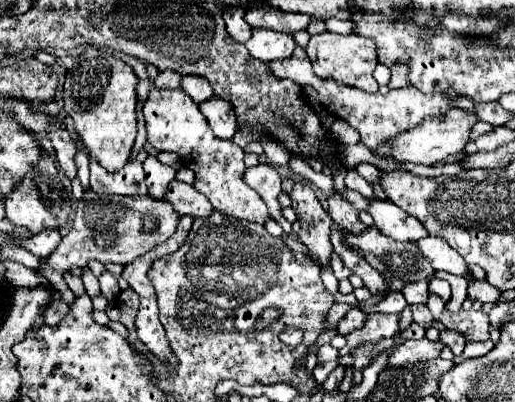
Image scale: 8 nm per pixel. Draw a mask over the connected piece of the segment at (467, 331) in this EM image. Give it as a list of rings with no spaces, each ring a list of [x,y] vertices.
[[[447,307],[437,319],[445,329],[459,331],[467,341],[487,341],[489,339],[489,317],[483,311],[459,309],[451,313]]]

